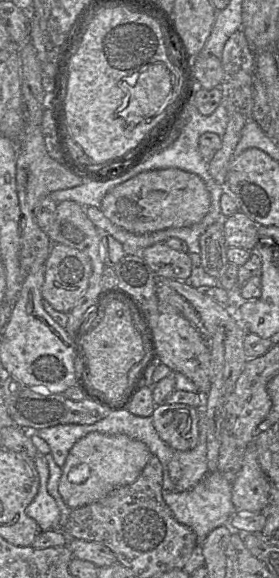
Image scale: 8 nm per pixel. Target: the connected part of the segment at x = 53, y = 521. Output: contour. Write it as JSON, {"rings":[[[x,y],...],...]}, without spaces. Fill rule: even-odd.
{"rings":[[[38,451],[33,460],[39,474],[40,485],[35,498],[26,508],[26,514],[38,523],[41,532],[59,529],[60,511],[55,499],[49,494],[47,489],[49,467],[45,455]]]}

